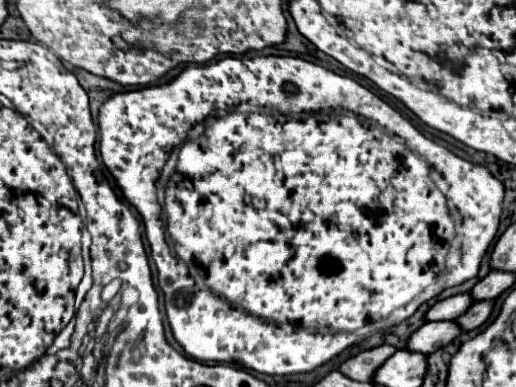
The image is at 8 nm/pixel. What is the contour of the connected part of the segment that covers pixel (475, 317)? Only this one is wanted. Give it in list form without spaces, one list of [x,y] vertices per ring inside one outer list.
[[[483,300],[483,302],[475,302],[467,312],[465,316],[459,316],[457,322],[459,326],[463,326],[463,330],[475,330],[479,328],[481,324],[485,324],[493,312],[493,306],[495,306],[495,300]]]

